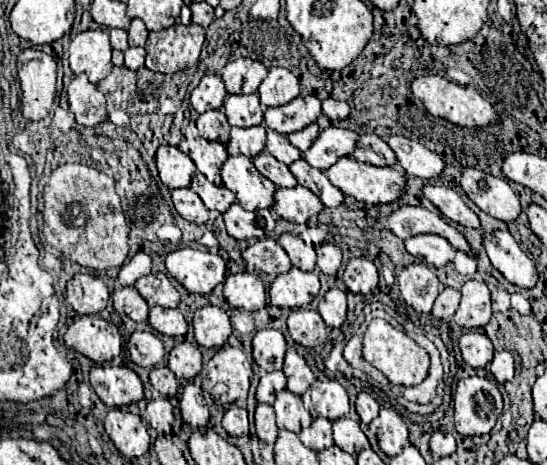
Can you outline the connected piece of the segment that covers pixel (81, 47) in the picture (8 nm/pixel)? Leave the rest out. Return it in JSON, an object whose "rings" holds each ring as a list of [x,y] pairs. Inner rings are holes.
{"rings":[[[90,29],[74,35],[70,41],[70,69],[74,75],[86,73],[90,83],[102,81],[112,71],[108,31]]]}

